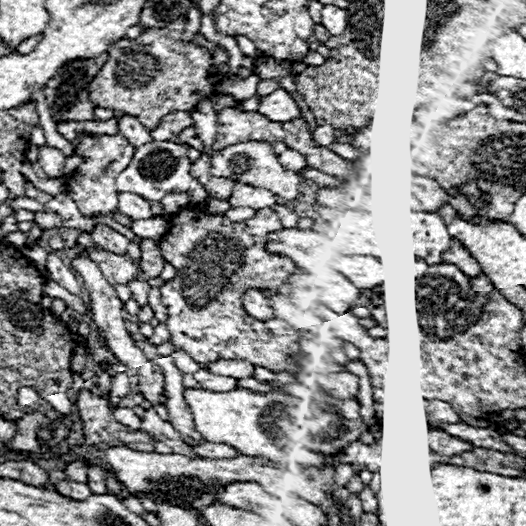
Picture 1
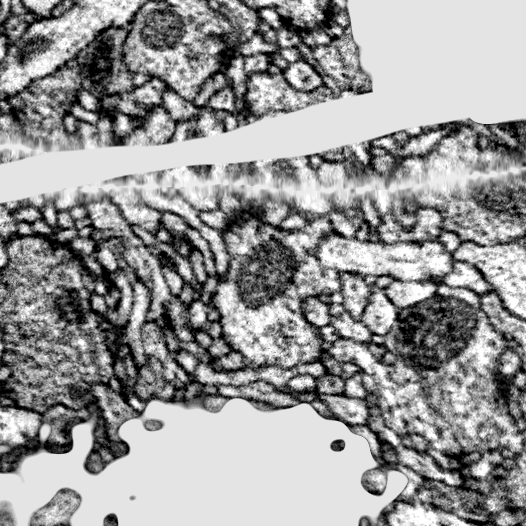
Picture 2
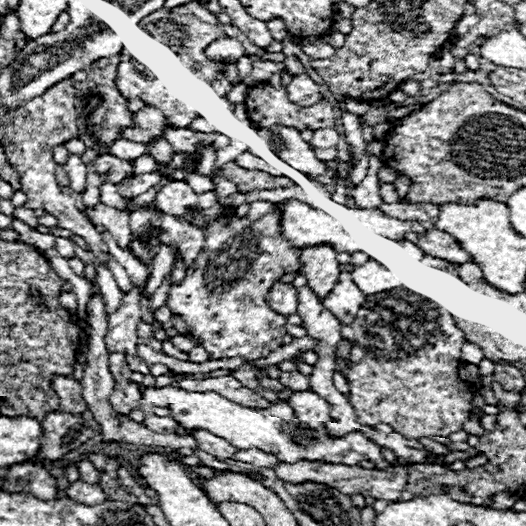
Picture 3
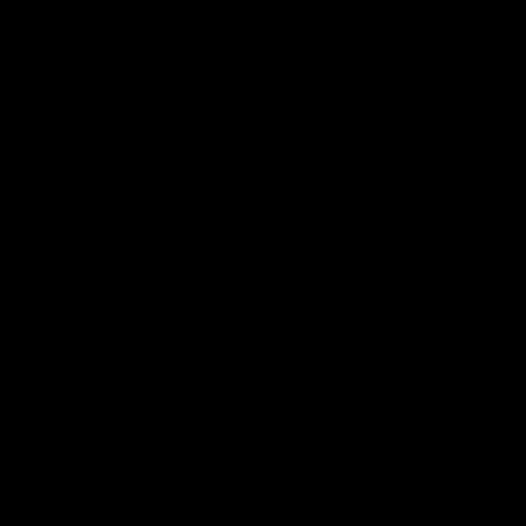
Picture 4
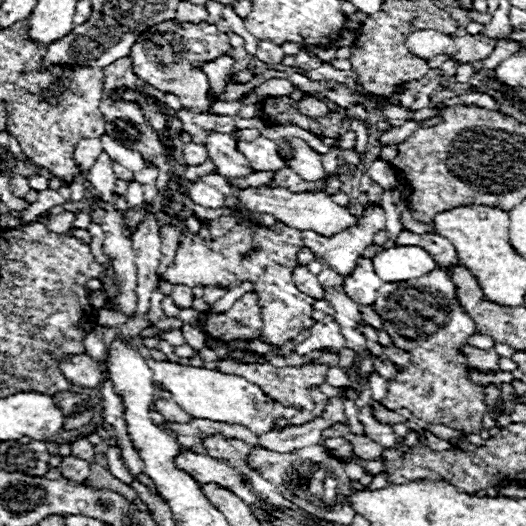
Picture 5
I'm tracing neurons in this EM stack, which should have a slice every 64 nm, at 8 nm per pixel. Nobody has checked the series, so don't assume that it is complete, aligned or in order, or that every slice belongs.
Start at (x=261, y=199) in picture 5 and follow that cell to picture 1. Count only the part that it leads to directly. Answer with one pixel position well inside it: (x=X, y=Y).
(x=425, y=234)

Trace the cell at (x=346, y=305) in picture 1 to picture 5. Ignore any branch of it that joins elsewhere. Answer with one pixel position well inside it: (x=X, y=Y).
(x=362, y=285)

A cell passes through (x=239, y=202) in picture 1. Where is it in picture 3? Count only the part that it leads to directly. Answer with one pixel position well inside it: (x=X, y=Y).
(x=247, y=161)

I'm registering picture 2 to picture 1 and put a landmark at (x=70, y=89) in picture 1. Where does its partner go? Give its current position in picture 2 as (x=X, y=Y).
(x=102, y=54)

